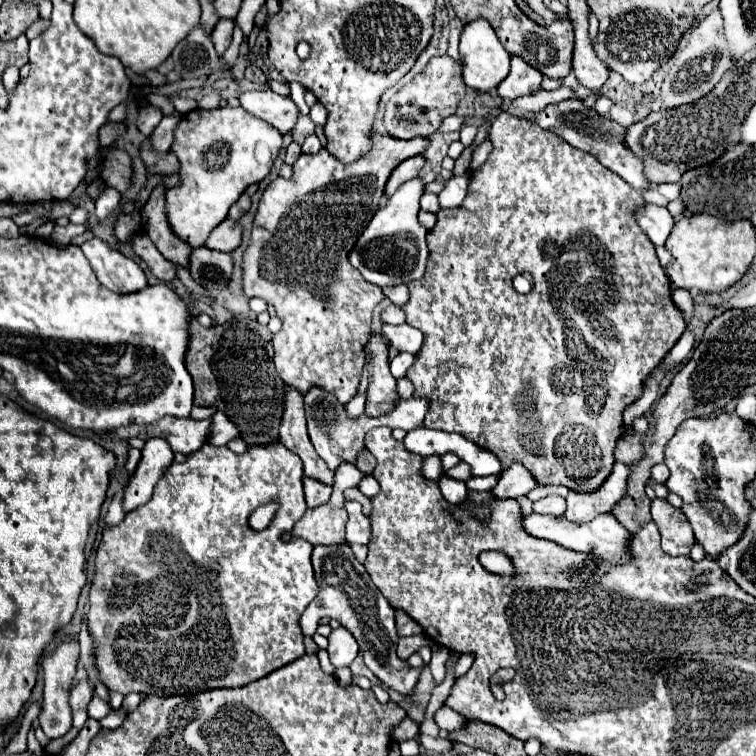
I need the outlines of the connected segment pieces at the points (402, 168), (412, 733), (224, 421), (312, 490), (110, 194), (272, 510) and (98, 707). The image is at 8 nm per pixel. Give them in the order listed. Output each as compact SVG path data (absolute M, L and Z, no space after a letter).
M409 158L403 161L397 168L395 168L395 170L393 170L393 172L391 172L391 178L387 180L387 186L385 186L385 196L387 196L387 198L393 196L393 192L397 190L397 186L401 186L403 182L407 182L409 178L418 176L420 170L425 165L426 159L414 158L413 160L414 161L411 161L411 158Z
M405 717L397 728L394 728L391 732L392 739L395 742L403 742L405 740L417 738L419 736L419 726L415 720L411 720L409 717Z
M215 412L211 416L211 430L209 430L209 438L207 438L209 444L225 446L229 440L237 438L237 434L239 432L237 432L235 424L223 412Z
M303 478L303 488L305 488L305 502L309 508L325 504L331 496L331 486L323 486L323 482L317 482L313 478Z
M105 185L103 191L99 195L99 198L95 200L95 215L99 220L105 220L109 214L113 214L113 210L120 206L121 195L111 188L111 186Z
M272 502L257 508L249 518L249 525L257 531L265 529L271 523L278 507L277 503Z
M93 698L91 702L89 702L89 706L87 706L87 712L89 712L89 716L91 718L95 718L95 720L101 720L103 716L107 716L109 714L109 706L107 706L107 702L103 702L101 698Z

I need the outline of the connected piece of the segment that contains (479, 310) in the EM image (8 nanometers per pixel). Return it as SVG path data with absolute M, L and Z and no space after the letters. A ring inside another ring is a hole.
M501 112L491 124L489 140L493 150L487 162L473 172L469 194L463 206L437 212L437 224L427 234L427 244L431 250L427 272L421 280L409 284L411 298L403 306L403 312L407 316L407 324L423 332L423 346L417 352L411 370L407 372L407 378L415 386L413 396L429 400L425 428L459 432L477 446L493 452L499 458L503 470L507 470L513 462L523 464L539 486L561 484L573 492L587 494L597 490L605 482L607 474L611 474L611 466L615 462L615 444L625 430L621 412L641 396L647 374L667 356L667 352L685 332L687 324L681 310L671 300L671 280L665 276L651 240L645 232L639 230L639 224L635 222L637 206L645 204L637 190L633 190L615 172L601 166L599 160L591 154L573 148L563 138L535 126L531 120ZM523 272L533 274L535 280L535 286L529 294L519 294L511 284L511 280Z

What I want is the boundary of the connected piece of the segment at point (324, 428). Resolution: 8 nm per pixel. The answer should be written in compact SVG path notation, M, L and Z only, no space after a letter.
M311 388L305 394L305 416L307 416L307 430L309 438L317 450L317 454L325 460L325 464L335 472L341 464L357 462L357 448L363 448L363 438L367 430L375 428L377 422L371 416L357 416L349 418L345 412L345 406L339 404L339 400L333 394L327 394L325 390Z

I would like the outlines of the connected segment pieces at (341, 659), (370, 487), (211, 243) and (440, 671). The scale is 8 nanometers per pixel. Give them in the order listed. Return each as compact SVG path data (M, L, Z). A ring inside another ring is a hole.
M339 626L337 630L333 630L329 634L329 648L327 648L327 652L329 652L331 664L335 668L341 668L341 666L349 666L357 658L359 646L357 646L353 634L347 628Z
M365 476L361 482L359 482L359 490L367 496L367 498L375 498L379 494L379 482L373 478L373 476Z
M227 218L213 230L205 246L211 250L219 250L219 252L233 252L241 244L241 236L243 236L243 226Z
M439 646L433 649L432 658L429 663L432 676L437 685L441 684L446 676L445 662L447 661L450 650L444 646Z

